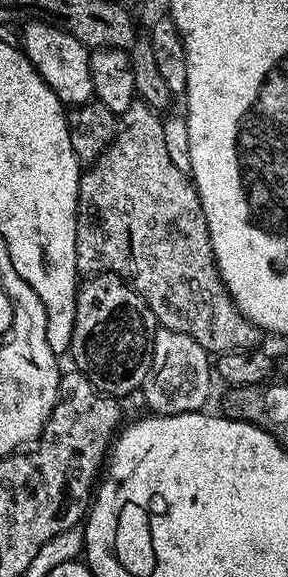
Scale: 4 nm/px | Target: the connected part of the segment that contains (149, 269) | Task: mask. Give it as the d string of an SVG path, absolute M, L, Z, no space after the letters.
M143 104L142 108L136 109L136 113L125 113L122 117L122 128L117 132L116 138L108 146L108 150L93 163L87 166L88 181L84 181L84 201L80 201L80 218L77 219L77 231L79 236L78 247L76 248L76 269L120 269L120 273L128 273L128 277L133 277L136 285L146 294L146 300L150 303L150 308L154 308L158 319L166 323L168 329L173 329L179 333L190 335L190 339L197 341L209 354L219 355L222 353L235 353L237 351L252 351L257 348L256 345L262 336L262 330L259 325L248 320L240 308L232 301L228 294L228 289L224 286L224 281L220 277L220 268L216 266L216 256L212 253L212 240L210 231L206 223L206 215L202 211L200 196L196 193L196 186L190 180L189 175L183 174L174 167L173 160L169 158L169 152L166 151L165 136L163 134L164 121L156 113L148 117L153 110Z

